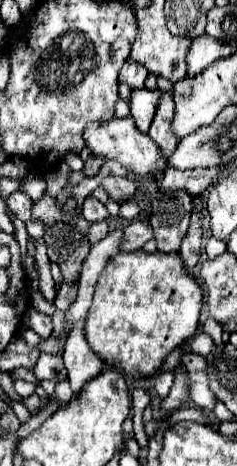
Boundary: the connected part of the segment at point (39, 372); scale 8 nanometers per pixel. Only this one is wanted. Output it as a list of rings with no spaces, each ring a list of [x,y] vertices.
[[[40,354],[40,360],[38,360],[36,368],[34,368],[34,376],[38,380],[54,380],[54,382],[68,380],[62,358],[52,356],[52,354]]]

